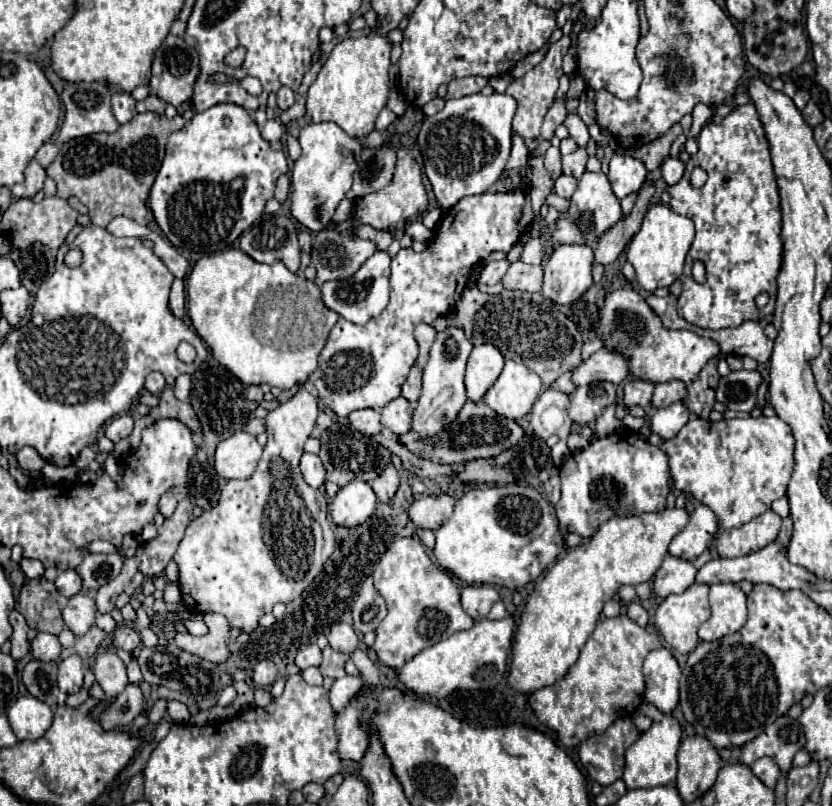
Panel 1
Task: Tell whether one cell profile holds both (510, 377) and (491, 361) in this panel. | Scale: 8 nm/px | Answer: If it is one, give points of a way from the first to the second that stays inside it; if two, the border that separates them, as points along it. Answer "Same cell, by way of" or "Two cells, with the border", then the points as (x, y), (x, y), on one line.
Two cells, with the border (483, 401), (485, 392), (489, 390), (503, 371), (504, 359)

